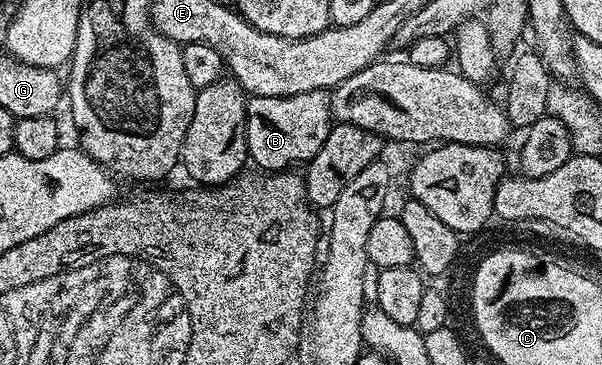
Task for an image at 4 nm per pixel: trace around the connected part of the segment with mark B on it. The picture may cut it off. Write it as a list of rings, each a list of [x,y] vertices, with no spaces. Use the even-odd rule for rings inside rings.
[[[323,89],[289,97],[248,97],[247,102],[248,156],[253,166],[264,169],[260,171],[288,171],[312,161],[334,124],[332,98]]]

